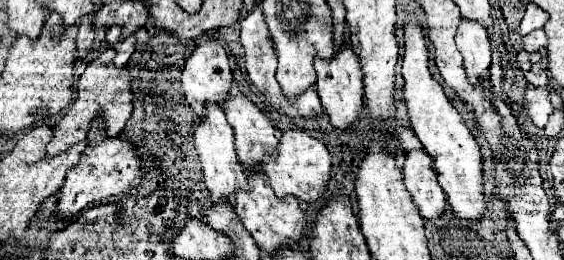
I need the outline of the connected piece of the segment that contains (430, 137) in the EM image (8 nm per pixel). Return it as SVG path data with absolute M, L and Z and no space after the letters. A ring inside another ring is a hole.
M409 23L405 27L405 57L401 65L401 75L405 79L405 103L409 109L411 129L423 143L423 149L433 159L433 169L437 173L439 185L447 193L447 201L453 213L465 221L479 221L487 209L487 199L483 191L481 151L457 109L445 97L441 85L431 77L427 63L429 53L423 29L415 23Z

